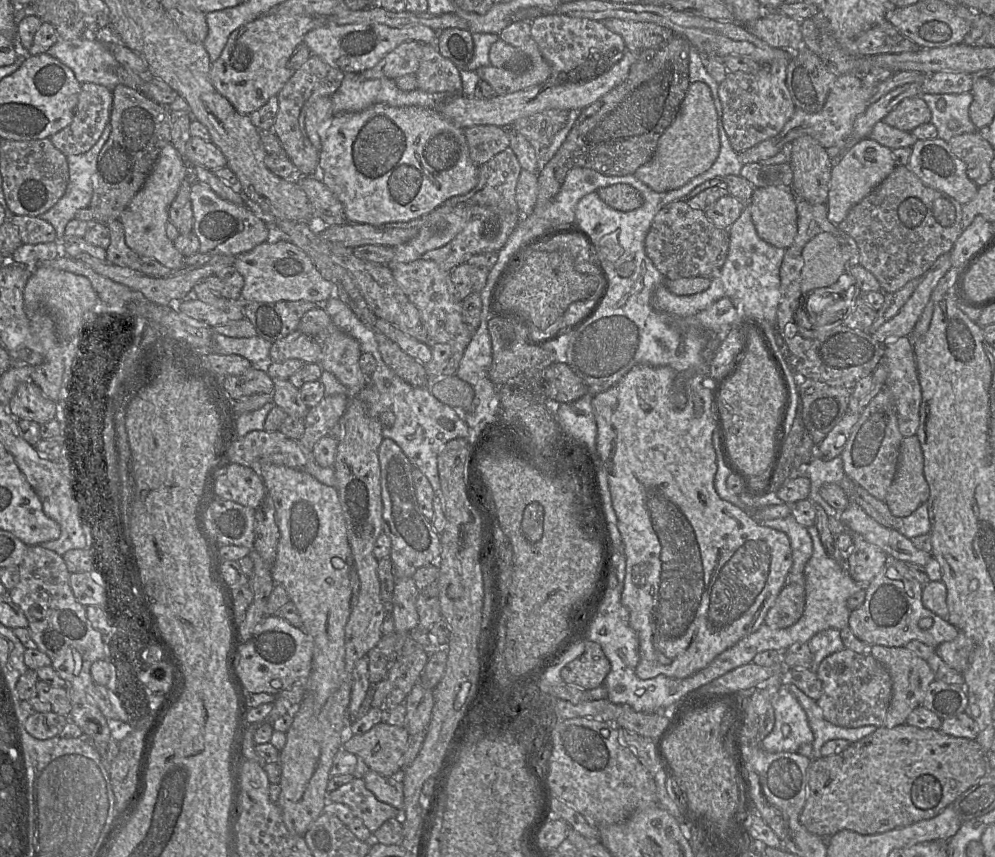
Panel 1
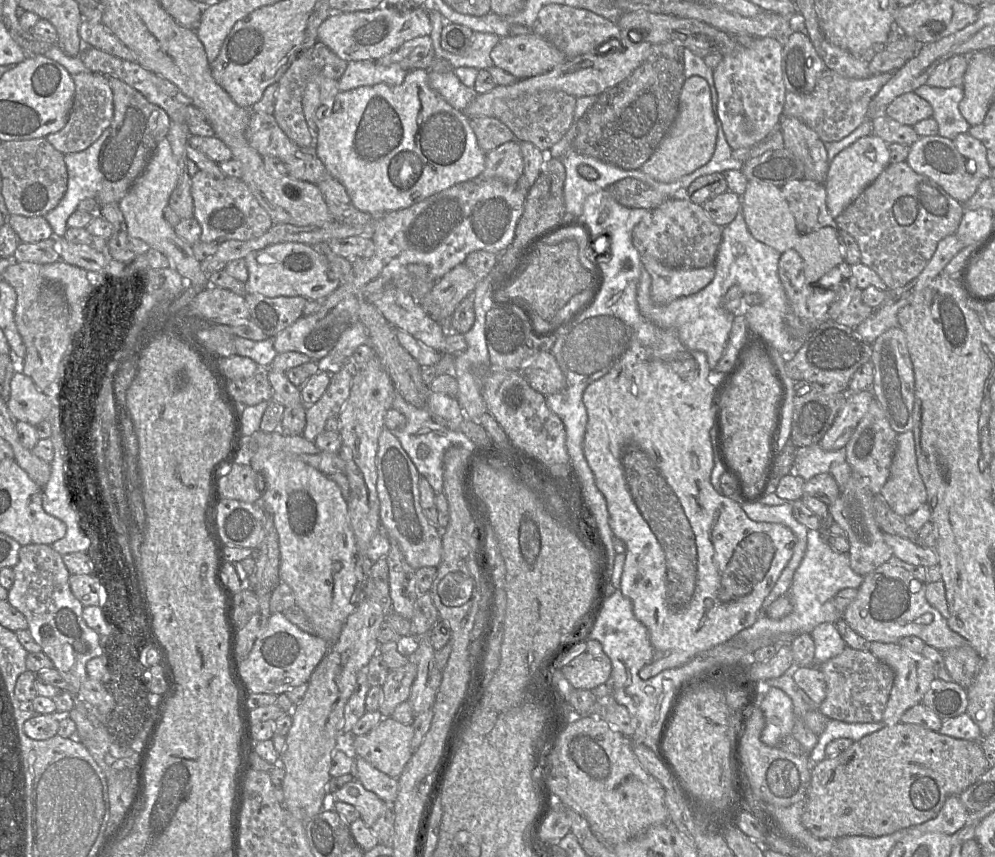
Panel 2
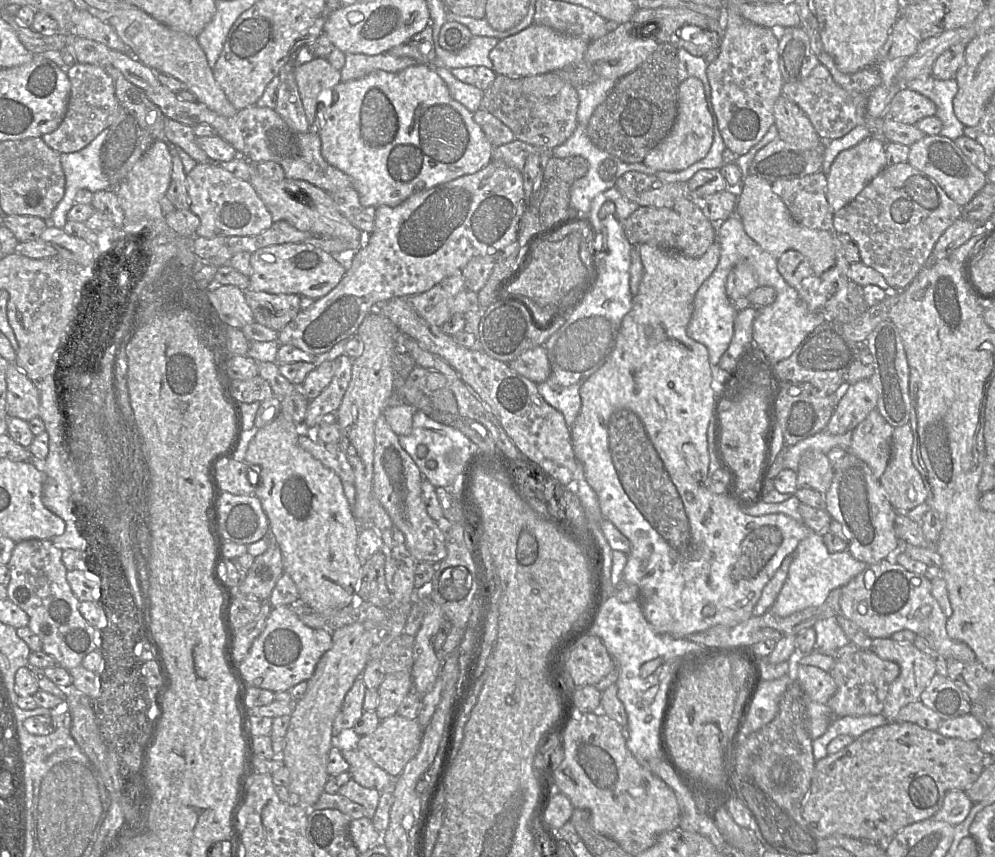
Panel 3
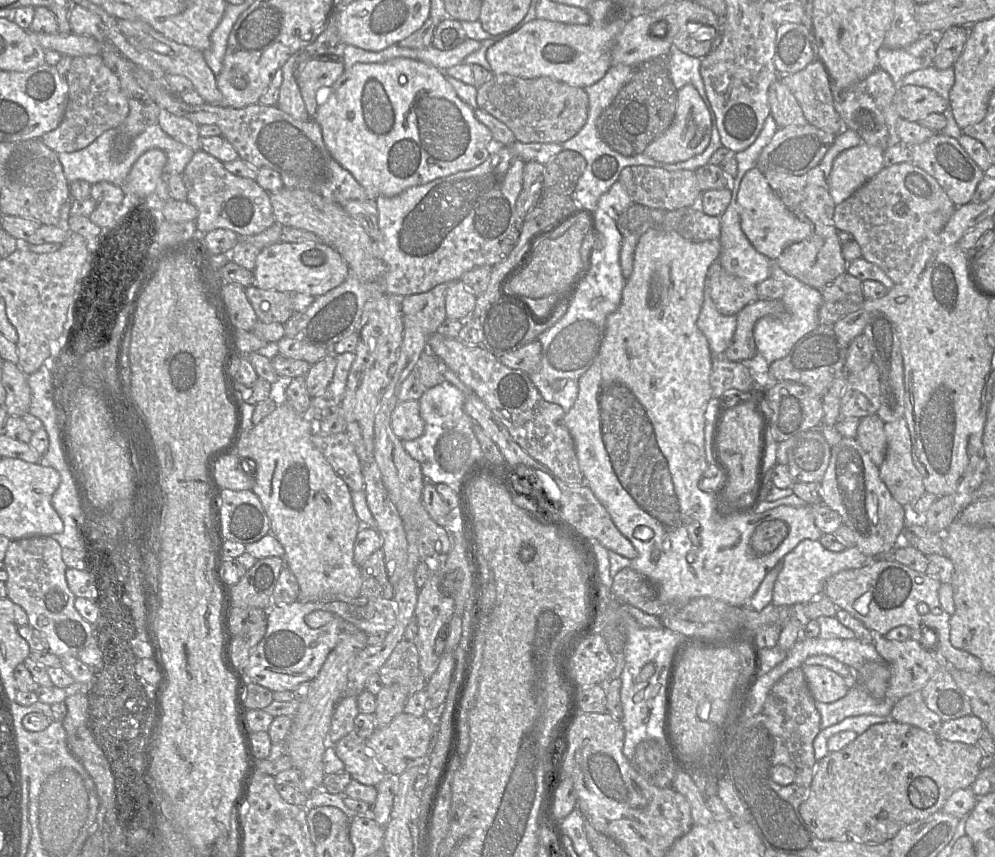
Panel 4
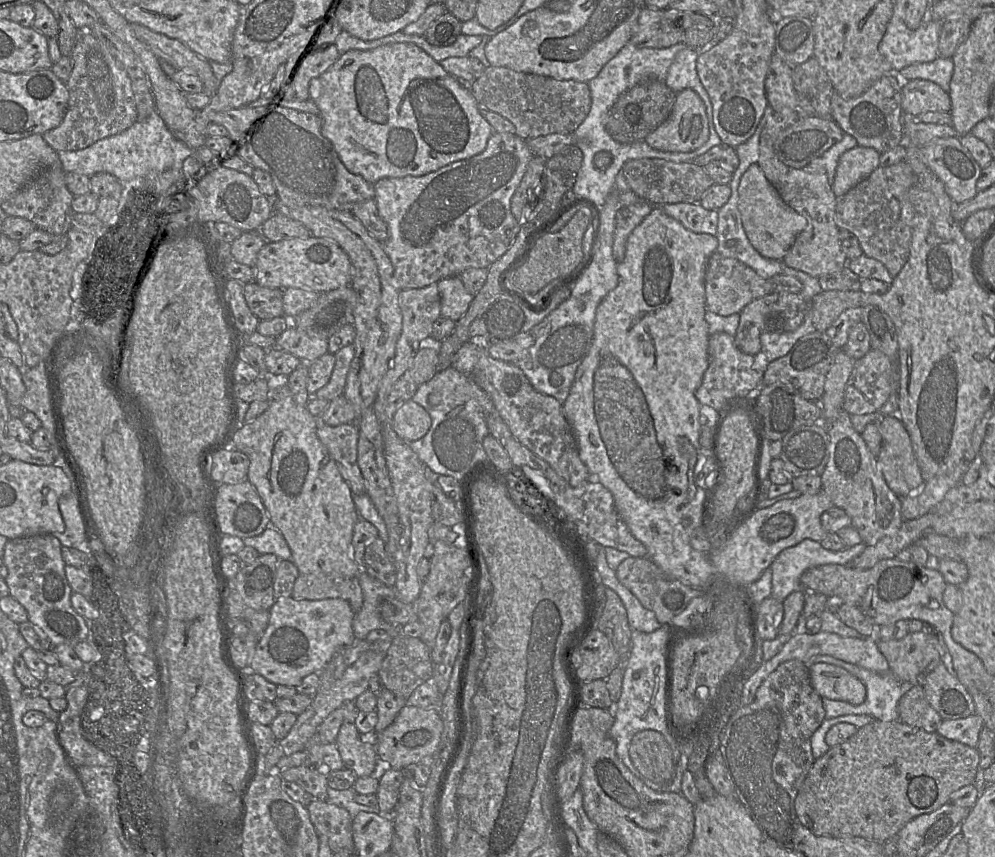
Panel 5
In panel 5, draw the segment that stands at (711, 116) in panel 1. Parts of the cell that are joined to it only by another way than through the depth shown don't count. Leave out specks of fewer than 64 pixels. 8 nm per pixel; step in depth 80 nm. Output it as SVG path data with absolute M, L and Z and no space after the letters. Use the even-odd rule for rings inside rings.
M692 89L677 93L670 116L646 138L646 143L667 152L692 152L709 138L706 108Z

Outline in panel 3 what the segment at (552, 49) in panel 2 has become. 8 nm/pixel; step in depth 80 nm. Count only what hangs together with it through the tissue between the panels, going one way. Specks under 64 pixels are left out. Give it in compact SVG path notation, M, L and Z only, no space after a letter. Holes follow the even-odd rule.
M532 24L517 34L499 40L489 52L493 71L507 77L536 76L571 67L584 61L589 41L562 34L548 26Z

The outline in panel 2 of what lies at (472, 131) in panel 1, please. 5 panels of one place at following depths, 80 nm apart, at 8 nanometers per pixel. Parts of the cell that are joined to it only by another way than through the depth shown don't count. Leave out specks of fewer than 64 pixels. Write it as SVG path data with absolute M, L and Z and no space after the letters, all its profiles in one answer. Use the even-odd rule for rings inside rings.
M495 117L469 118L480 149L486 154L498 146L514 140L514 134Z

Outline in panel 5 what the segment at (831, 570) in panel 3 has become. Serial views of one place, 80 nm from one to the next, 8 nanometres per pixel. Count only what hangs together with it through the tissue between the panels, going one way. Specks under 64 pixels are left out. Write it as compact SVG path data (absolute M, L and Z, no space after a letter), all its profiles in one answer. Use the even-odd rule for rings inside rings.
M805 539L795 546L782 550L770 565L772 571L771 596L781 602L794 591L803 589L801 575L809 568L839 564L849 565L866 545L862 542L841 551L829 551L820 542Z

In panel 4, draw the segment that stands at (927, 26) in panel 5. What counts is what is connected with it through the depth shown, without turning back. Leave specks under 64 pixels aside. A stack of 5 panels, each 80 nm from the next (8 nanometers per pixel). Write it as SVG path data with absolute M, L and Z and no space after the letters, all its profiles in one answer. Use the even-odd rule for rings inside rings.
M922 34L913 44L901 49L889 49L883 45L878 50L878 67L891 76L897 88L902 85L922 86L934 90L943 99L949 101L949 93L955 82L954 69L935 68L933 65L935 50L936 37L931 34Z

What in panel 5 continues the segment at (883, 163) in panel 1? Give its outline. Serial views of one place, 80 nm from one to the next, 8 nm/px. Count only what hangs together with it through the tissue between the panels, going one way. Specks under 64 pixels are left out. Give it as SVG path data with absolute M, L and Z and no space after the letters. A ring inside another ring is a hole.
M857 145L839 158L832 190L836 197L846 194L879 167L880 153L871 147Z

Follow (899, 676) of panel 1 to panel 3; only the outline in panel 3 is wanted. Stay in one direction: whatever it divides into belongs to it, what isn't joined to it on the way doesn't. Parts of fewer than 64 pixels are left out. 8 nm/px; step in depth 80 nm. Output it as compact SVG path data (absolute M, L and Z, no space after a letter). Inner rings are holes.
M875 638L870 650L881 659L896 663L900 668L898 677L890 685L882 711L887 721L893 722L902 707L920 700L920 695L936 674L936 665L932 658L921 652L914 643L900 643L892 638Z

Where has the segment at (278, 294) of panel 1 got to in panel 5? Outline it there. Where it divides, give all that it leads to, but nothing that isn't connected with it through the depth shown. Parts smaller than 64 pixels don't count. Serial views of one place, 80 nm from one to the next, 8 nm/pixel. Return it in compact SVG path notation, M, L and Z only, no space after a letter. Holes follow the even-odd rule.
M311 235L306 239L291 238L266 242L257 256L255 282L268 288L299 288L321 294L350 286L352 265L343 249L327 238Z

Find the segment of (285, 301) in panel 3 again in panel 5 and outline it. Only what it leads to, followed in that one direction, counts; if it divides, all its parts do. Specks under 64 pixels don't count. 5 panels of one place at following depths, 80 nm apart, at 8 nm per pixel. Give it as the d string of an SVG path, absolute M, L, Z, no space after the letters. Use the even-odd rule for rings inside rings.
M257 282L244 284L243 294L250 311L259 320L271 320L284 315L281 289L268 288Z

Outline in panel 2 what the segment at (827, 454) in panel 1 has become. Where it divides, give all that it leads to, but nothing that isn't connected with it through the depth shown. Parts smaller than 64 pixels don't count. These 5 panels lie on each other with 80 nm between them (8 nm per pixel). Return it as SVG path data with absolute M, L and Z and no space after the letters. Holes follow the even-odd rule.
M871 390L847 394L846 400L837 414L832 426L818 443L825 451L844 448L850 440L858 423L868 411L874 399Z

